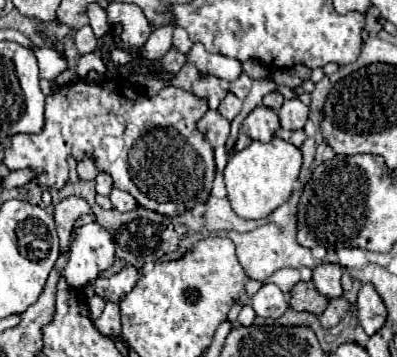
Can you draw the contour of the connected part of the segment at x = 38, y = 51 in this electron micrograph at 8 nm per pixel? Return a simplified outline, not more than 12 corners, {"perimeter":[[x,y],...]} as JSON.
{"perimeter":[[33,48],[39,76],[55,80],[67,68],[67,58],[51,48]]}

